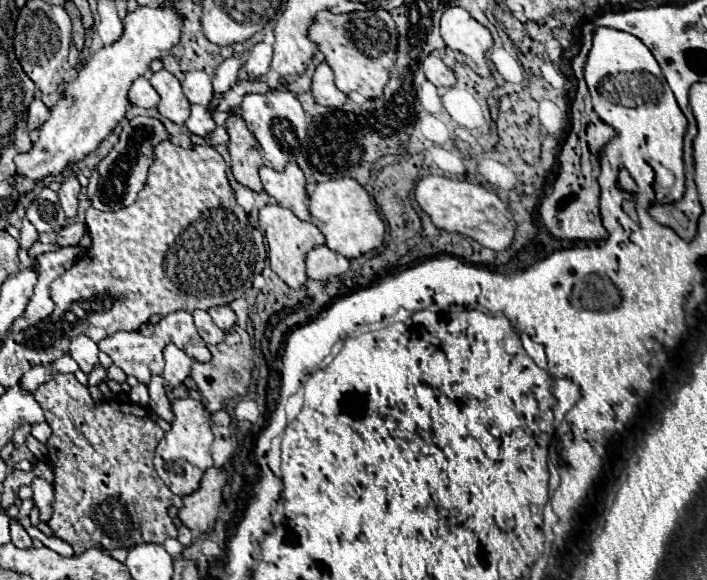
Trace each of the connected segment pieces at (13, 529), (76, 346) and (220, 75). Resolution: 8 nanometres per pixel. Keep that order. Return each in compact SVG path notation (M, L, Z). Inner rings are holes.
M12 522L10 524L10 536L12 536L12 544L16 546L16 548L28 548L28 546L32 546L32 538L26 534L26 530L20 526L20 524L16 524L16 522Z
M76 336L70 340L70 356L78 362L80 370L90 374L90 370L98 364L98 346L88 336Z
M240 54L232 56L230 60L224 60L218 66L216 78L214 78L214 92L226 92L236 80L238 80L238 70L244 66L244 60Z

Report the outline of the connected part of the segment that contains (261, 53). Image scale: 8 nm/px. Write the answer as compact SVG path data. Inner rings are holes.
M258 42L250 50L252 56L246 62L246 72L250 78L260 78L270 70L270 56L272 56L272 44Z

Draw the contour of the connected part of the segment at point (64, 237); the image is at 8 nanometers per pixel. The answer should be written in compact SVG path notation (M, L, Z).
M76 222L76 224L72 224L72 226L66 226L66 228L62 228L62 230L56 234L54 244L60 246L60 248L64 248L64 246L76 246L76 244L80 242L84 230L86 230L84 222Z

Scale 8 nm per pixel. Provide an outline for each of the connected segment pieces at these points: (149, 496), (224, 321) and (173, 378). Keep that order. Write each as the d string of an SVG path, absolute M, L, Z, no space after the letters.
M54 374L48 382L40 384L34 392L42 404L52 436L46 444L48 464L54 470L54 504L48 520L50 530L56 538L62 538L74 546L74 552L102 546L106 550L130 548L138 542L136 534L142 534L142 542L164 544L166 538L176 538L178 530L174 520L168 516L168 508L176 504L182 508L182 498L172 494L162 478L154 472L152 458L156 444L162 440L164 430L148 416L138 404L120 408L116 402L94 402L88 388L82 386L74 374Z
M230 306L208 308L206 312L212 316L214 324L216 324L218 328L222 328L222 330L228 330L228 328L232 328L232 326L236 324L236 314L232 312L232 308L230 308Z
M168 344L164 348L164 360L166 360L166 366L164 366L164 386L166 388L176 388L180 386L188 374L190 374L190 366L192 366L192 358L182 352L180 348L176 348L174 344Z

